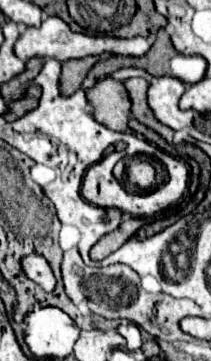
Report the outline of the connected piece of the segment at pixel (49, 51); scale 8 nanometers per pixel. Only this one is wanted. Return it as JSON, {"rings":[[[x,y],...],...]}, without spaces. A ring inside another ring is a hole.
{"rings":[[[44,17],[42,25],[38,29],[28,27],[24,35],[20,35],[20,39],[16,41],[16,57],[18,59],[30,59],[30,57],[54,57],[60,61],[68,61],[68,59],[82,59],[82,57],[90,57],[90,55],[102,55],[102,53],[110,53],[110,55],[122,55],[122,57],[140,57],[150,49],[150,43],[144,37],[134,37],[134,39],[118,39],[118,37],[90,37],[84,33],[74,33],[70,31],[70,27],[60,19],[60,17]]]}

